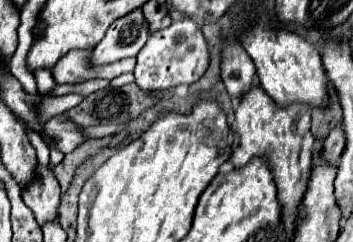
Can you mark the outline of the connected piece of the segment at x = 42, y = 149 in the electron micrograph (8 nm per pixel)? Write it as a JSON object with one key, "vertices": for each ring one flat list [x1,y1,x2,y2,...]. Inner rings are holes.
{"vertices":[[26,128,26,132,28,132,30,140,32,140,32,146,36,148,38,162,40,162,42,166,50,166,50,162,48,162,48,154,50,154,50,150,48,150,48,146,40,140,40,134,38,134,38,132,32,132,32,130,28,130,28,128]]}

